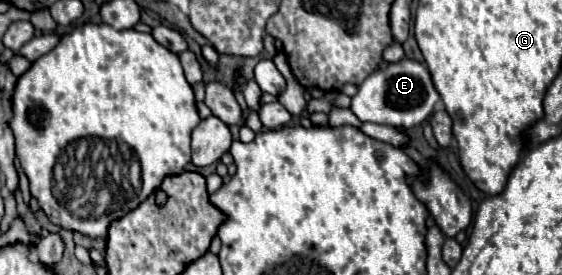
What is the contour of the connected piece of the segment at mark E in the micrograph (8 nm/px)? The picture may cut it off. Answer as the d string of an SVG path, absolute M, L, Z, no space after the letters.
M403 58L401 62L389 64L385 70L373 72L365 80L363 86L359 86L359 92L351 100L351 110L361 122L411 128L421 124L427 116L433 114L437 100L439 100L439 94L433 86L427 66L417 60Z

